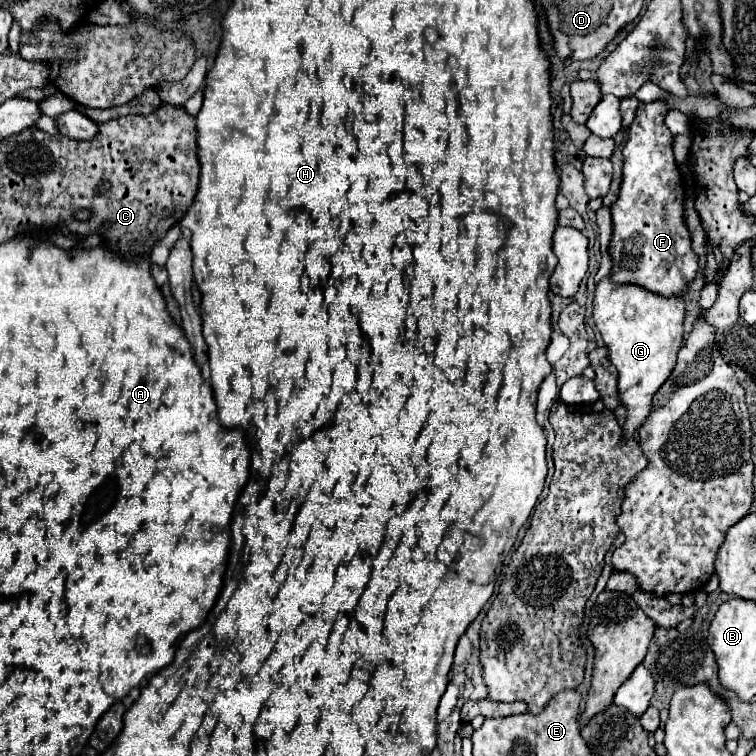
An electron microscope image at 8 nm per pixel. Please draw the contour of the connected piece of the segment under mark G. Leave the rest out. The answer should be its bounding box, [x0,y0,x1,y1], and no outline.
[594,278,684,440]

